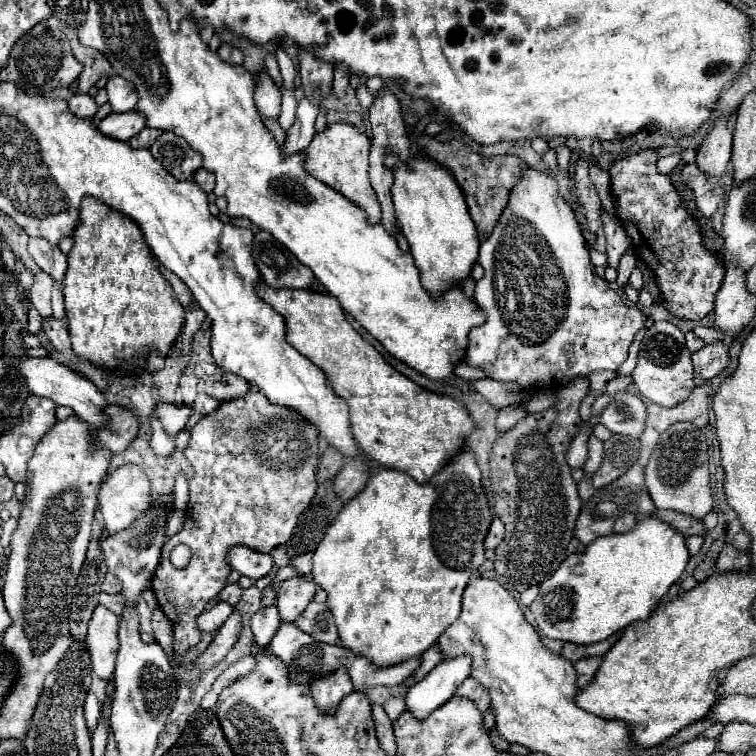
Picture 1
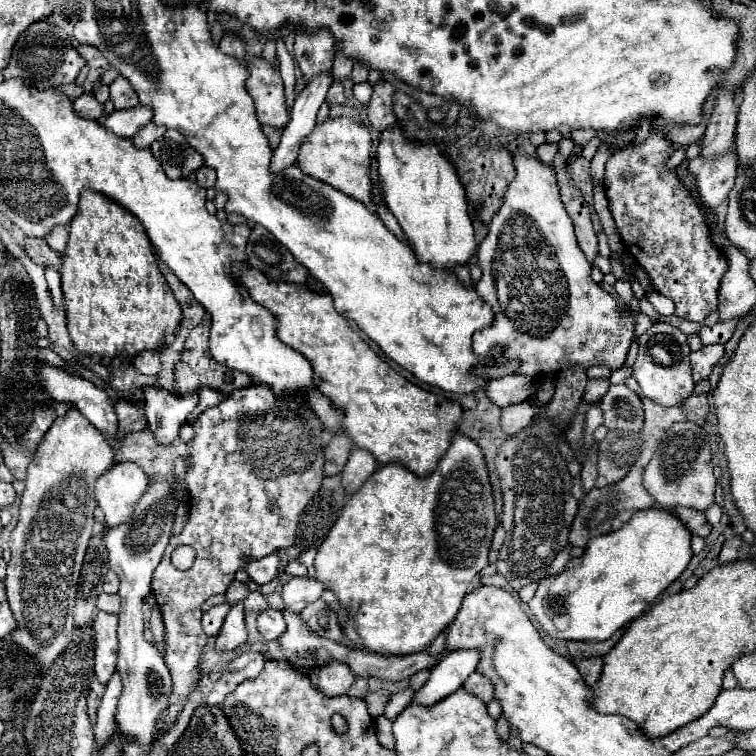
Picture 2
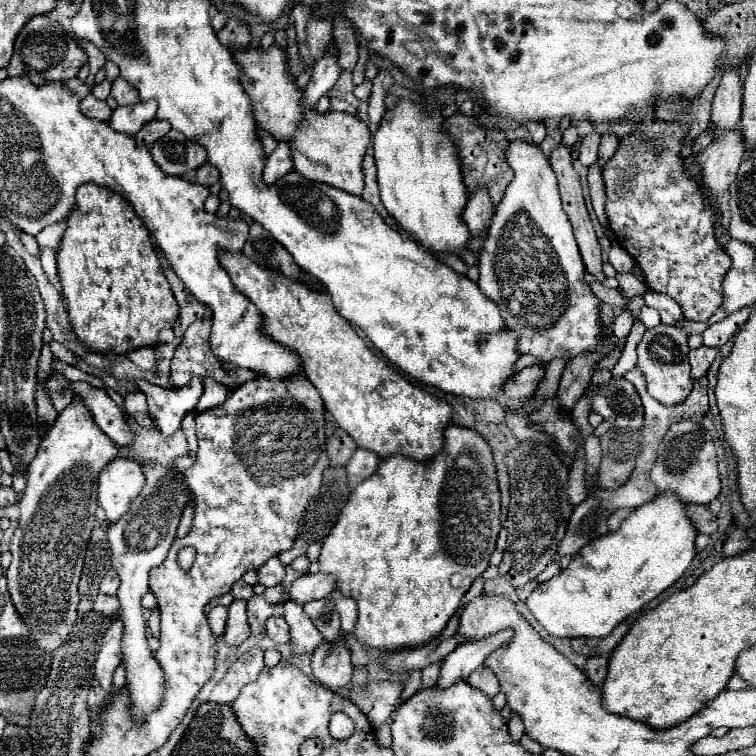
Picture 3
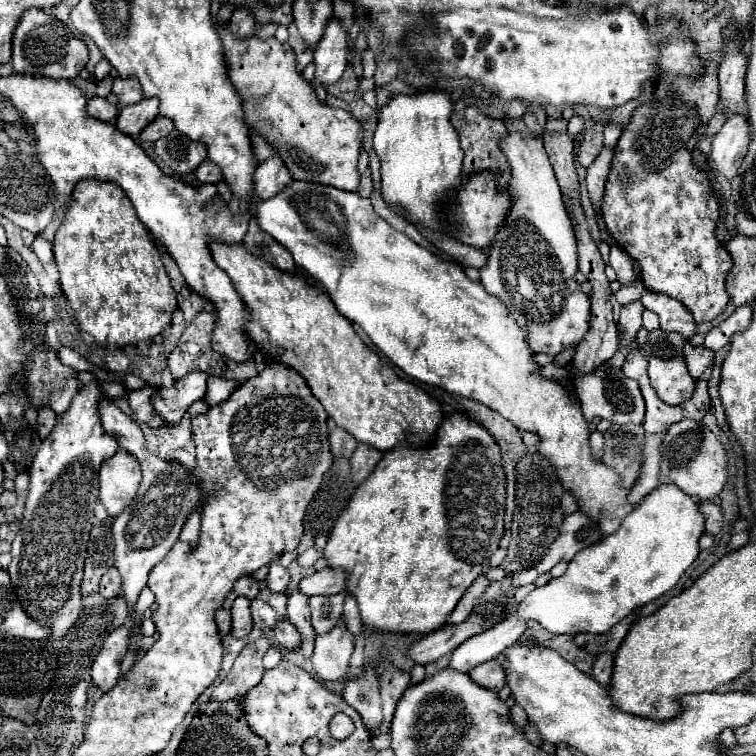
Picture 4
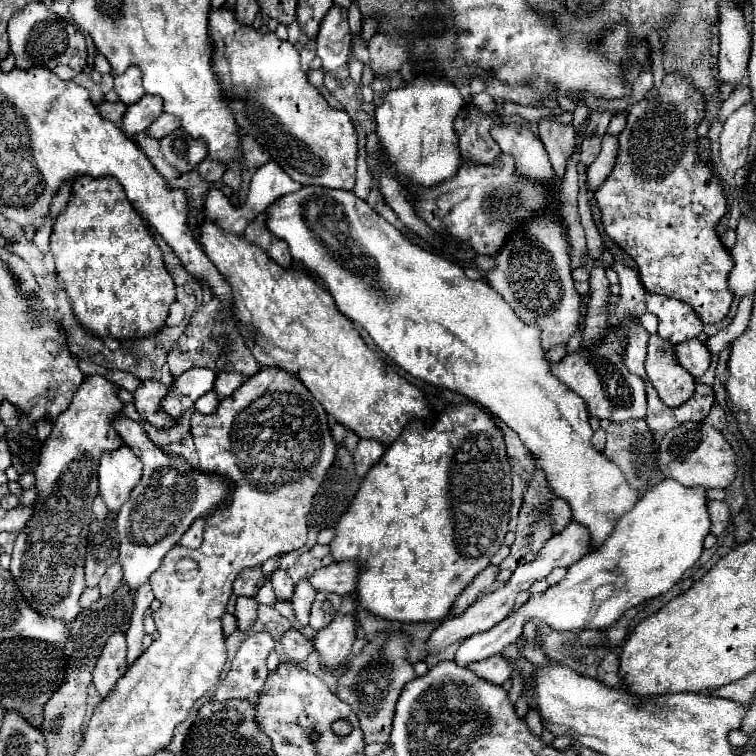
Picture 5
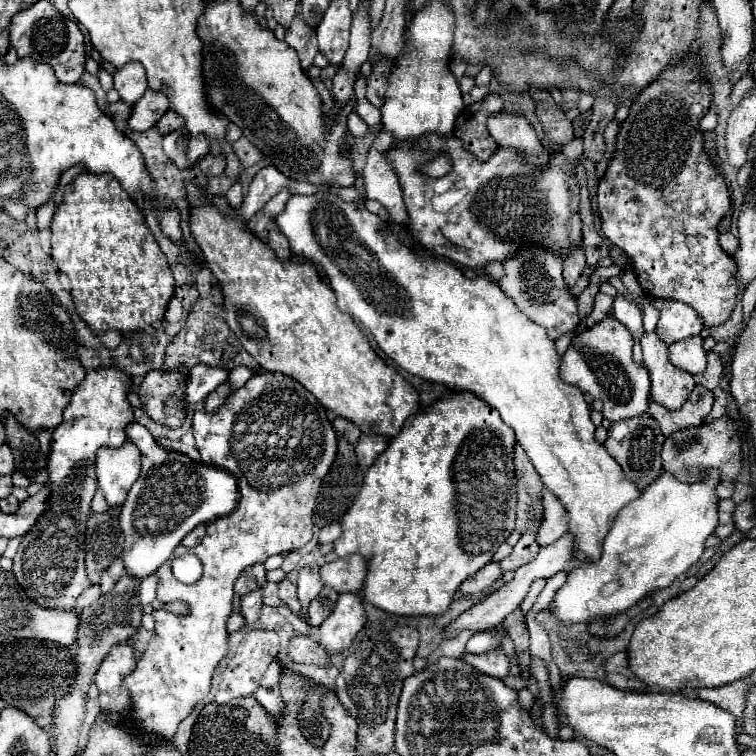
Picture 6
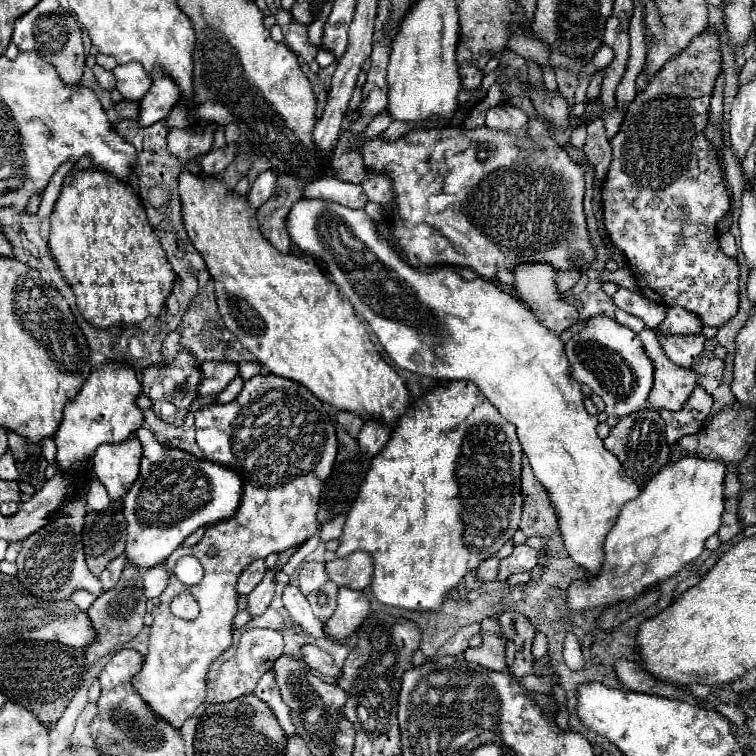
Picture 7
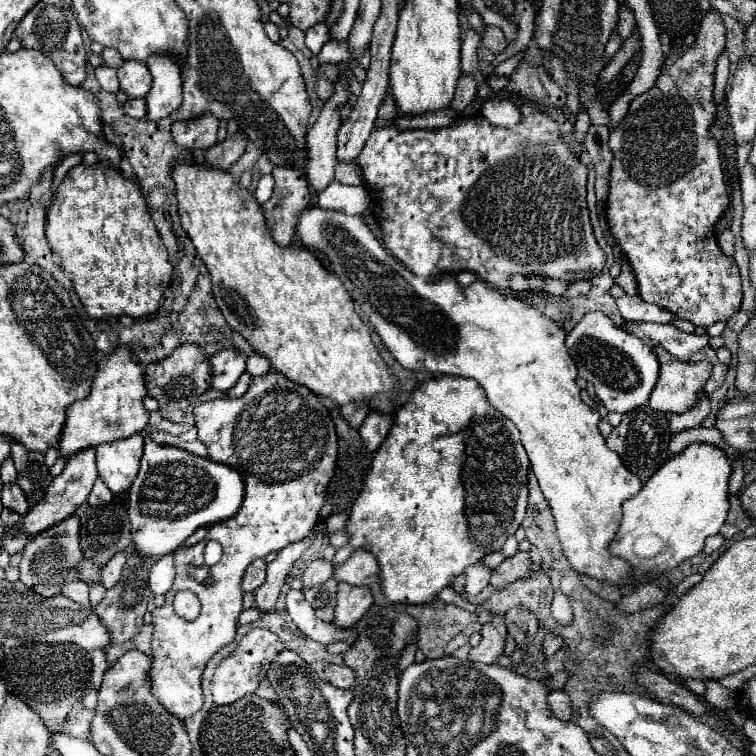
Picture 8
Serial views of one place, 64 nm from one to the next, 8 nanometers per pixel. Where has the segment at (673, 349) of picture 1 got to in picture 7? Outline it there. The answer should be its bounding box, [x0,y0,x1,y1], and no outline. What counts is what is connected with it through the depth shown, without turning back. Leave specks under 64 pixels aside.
[638,328,698,410]

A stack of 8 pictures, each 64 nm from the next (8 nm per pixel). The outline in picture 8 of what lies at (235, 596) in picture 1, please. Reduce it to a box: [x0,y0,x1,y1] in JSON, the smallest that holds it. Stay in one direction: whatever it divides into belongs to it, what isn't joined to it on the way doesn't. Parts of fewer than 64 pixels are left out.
[242,560,266,592]

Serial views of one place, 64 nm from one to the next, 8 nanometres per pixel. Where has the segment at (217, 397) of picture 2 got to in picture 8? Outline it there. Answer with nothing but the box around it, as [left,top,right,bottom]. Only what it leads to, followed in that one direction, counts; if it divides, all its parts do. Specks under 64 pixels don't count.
[246,352,272,376]

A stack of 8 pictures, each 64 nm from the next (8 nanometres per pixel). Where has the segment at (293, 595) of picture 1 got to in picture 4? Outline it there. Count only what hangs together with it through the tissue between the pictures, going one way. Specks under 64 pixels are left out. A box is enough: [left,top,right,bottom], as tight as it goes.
[298,568,346,596]

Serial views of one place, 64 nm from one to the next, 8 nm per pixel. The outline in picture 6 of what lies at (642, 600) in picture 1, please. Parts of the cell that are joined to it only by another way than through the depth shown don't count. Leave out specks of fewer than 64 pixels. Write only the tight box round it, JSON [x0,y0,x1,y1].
[466,470,720,654]

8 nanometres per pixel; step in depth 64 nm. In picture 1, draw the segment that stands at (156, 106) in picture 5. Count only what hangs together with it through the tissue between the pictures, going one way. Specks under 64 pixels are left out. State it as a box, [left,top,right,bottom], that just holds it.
[98,110,146,140]

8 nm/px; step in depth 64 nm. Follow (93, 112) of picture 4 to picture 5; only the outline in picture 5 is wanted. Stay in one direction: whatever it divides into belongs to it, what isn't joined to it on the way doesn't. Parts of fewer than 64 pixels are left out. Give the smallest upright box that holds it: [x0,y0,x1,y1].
[98,102,126,124]

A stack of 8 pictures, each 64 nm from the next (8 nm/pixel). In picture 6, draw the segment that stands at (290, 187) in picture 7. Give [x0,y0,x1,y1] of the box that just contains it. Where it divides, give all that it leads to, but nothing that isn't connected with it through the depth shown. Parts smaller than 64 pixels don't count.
[248,188,292,260]

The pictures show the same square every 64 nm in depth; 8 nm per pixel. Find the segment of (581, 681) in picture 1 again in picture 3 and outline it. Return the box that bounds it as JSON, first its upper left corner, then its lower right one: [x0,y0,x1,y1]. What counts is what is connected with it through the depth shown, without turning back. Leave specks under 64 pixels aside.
[584,656,608,686]

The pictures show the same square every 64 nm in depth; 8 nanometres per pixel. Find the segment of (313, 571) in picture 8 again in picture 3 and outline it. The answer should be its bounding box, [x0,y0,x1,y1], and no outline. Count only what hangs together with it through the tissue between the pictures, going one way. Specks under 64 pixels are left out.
[284,600,324,656]

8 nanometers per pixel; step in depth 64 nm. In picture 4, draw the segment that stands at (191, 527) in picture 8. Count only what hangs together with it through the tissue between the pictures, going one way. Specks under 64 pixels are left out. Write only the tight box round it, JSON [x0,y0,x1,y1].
[100,398,204,618]

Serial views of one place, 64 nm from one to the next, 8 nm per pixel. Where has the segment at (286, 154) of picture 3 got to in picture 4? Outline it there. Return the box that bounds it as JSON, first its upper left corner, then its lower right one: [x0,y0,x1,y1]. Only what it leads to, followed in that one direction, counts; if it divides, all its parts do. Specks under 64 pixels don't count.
[254,156,292,200]

